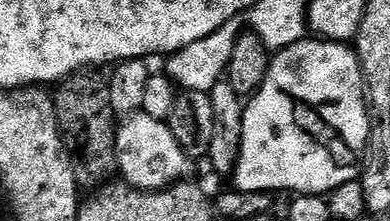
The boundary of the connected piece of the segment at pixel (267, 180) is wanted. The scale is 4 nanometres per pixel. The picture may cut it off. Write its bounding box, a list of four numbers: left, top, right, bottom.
[231,40,369,195]

